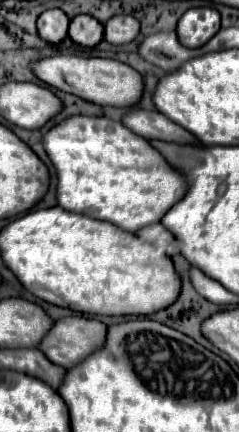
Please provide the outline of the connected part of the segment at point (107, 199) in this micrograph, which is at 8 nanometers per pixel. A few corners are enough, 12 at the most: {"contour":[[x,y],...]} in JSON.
{"contour":[[108,117],[42,145],[58,205],[124,231],[158,223],[186,179]]}

